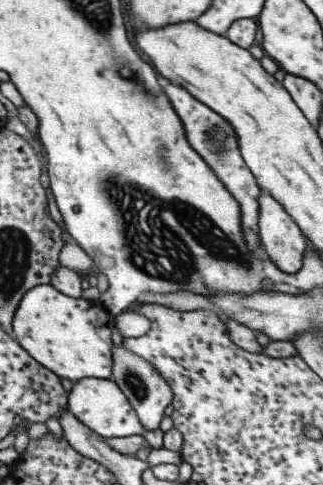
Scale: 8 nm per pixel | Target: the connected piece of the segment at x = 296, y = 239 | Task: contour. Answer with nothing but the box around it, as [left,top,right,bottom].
[258,190,307,273]

